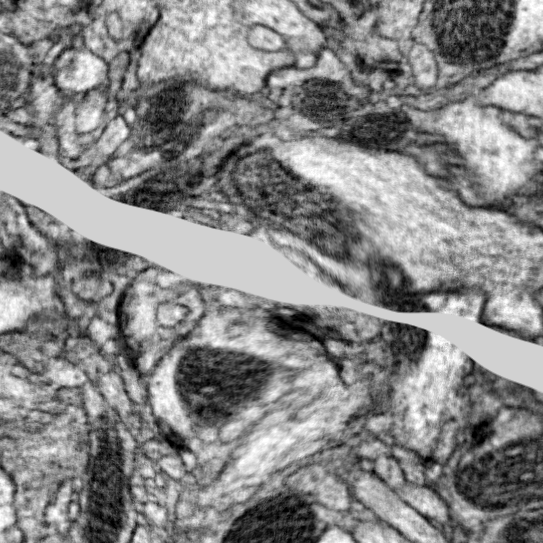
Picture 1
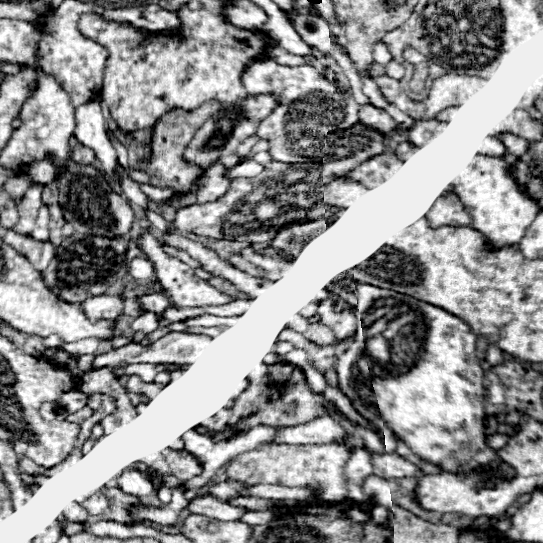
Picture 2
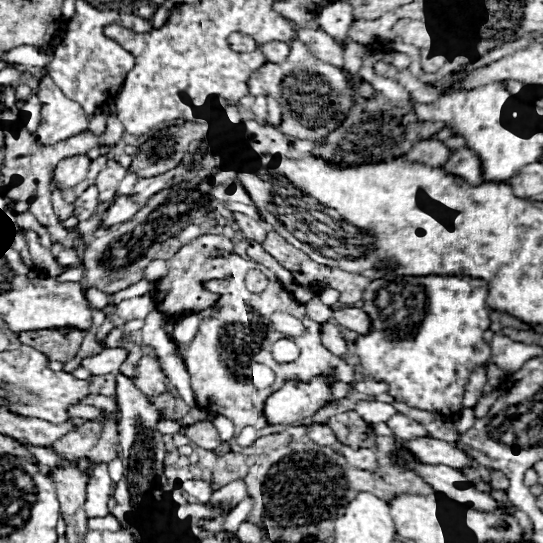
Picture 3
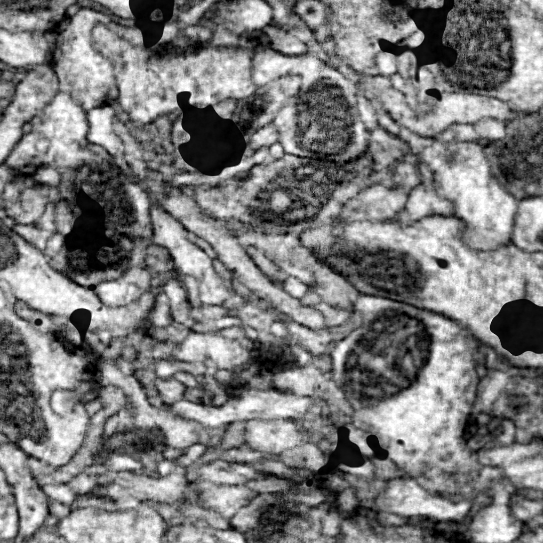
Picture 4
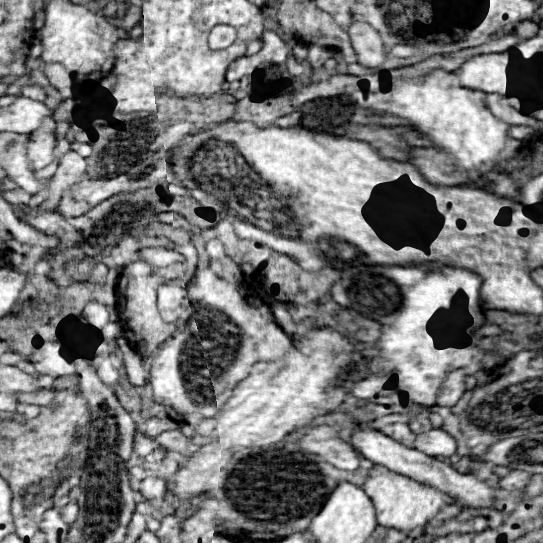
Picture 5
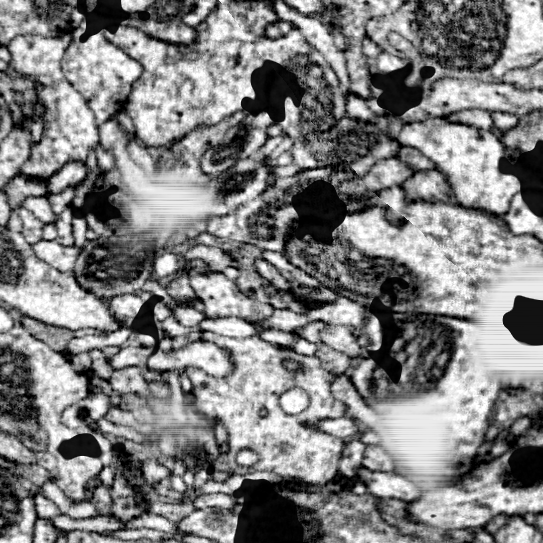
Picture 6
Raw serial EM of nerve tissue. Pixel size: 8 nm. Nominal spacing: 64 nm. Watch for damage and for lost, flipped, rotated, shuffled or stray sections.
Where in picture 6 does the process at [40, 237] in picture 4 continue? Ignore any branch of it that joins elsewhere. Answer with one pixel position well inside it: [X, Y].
[65, 231]

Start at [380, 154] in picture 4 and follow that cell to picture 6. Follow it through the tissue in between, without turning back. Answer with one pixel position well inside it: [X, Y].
[356, 108]

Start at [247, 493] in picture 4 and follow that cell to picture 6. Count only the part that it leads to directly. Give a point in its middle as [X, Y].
[220, 525]

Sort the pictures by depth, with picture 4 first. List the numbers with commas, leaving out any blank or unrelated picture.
4, 2, 6, 3, 1, 5

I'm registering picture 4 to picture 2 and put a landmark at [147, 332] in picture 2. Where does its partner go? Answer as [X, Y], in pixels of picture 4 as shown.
[162, 326]

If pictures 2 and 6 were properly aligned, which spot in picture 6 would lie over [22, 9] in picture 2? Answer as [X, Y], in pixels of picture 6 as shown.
[42, 25]

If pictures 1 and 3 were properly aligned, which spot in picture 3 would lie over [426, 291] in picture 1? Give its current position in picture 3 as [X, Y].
[423, 272]

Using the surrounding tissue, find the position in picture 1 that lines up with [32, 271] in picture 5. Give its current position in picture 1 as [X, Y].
[39, 286]

